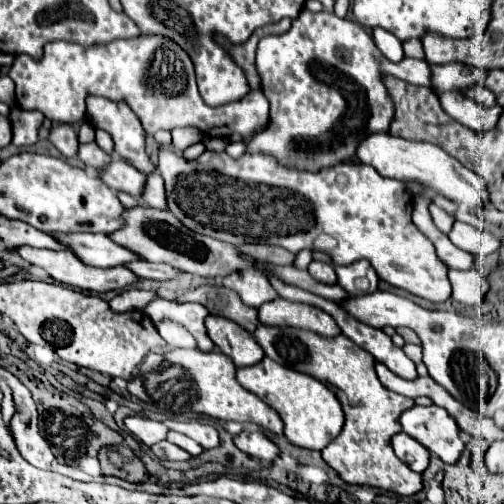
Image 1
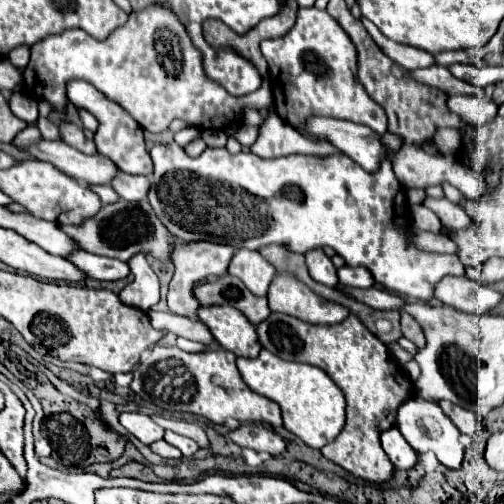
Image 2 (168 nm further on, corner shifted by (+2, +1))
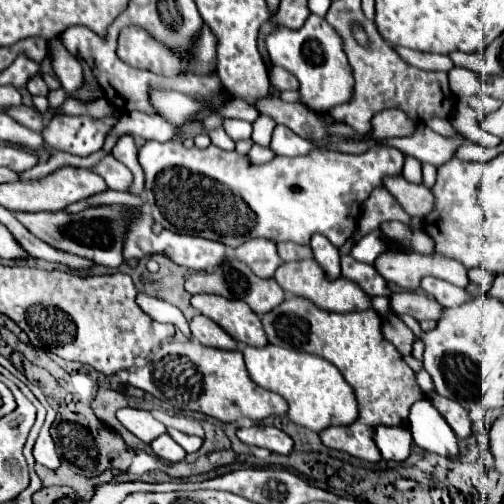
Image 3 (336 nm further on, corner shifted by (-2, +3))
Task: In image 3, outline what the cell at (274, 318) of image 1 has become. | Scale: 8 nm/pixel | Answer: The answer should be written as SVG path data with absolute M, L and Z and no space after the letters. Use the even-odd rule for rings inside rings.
M314 258L298 260L298 262L284 262L282 266L278 266L274 278L280 282L280 286L286 290L288 296L304 296L312 300L316 306L330 310L330 312L354 312L354 310L372 308L372 296L368 296L356 282L344 276L330 280Z

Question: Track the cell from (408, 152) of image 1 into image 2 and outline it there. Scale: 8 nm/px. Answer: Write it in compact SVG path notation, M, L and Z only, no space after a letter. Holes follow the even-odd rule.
M314 118L306 126L310 134L328 140L368 172L376 172L382 160L392 156L390 148L382 144L382 136L362 124L336 118Z

